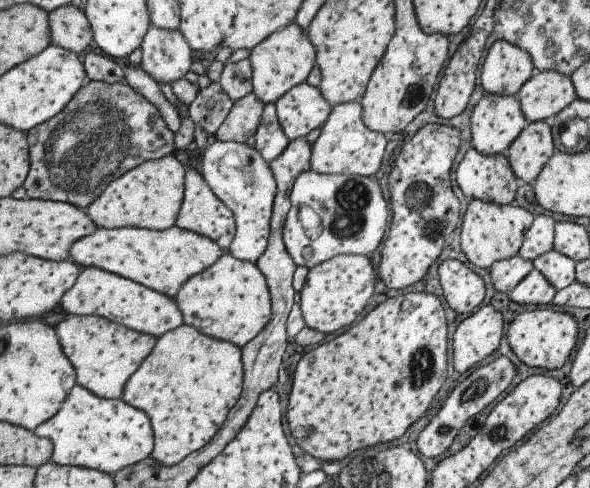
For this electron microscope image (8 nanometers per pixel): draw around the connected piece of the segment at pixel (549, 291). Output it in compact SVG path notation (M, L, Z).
M531 270L529 274L508 294L508 298L519 304L547 306L553 302L558 290L539 272Z

